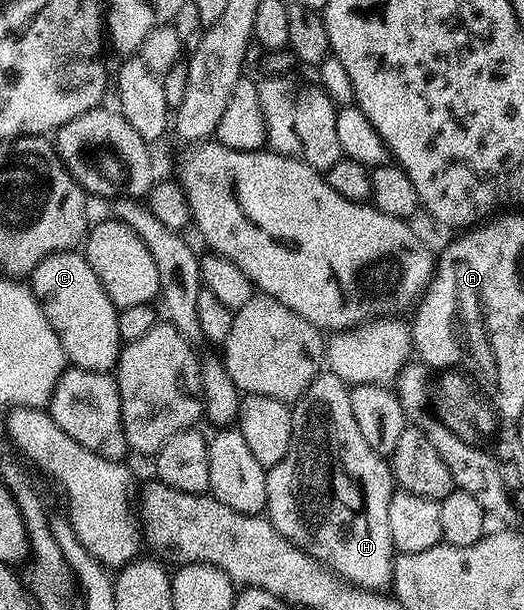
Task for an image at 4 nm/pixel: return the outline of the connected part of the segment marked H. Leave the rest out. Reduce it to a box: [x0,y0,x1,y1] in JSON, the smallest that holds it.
[266,370,394,590]

